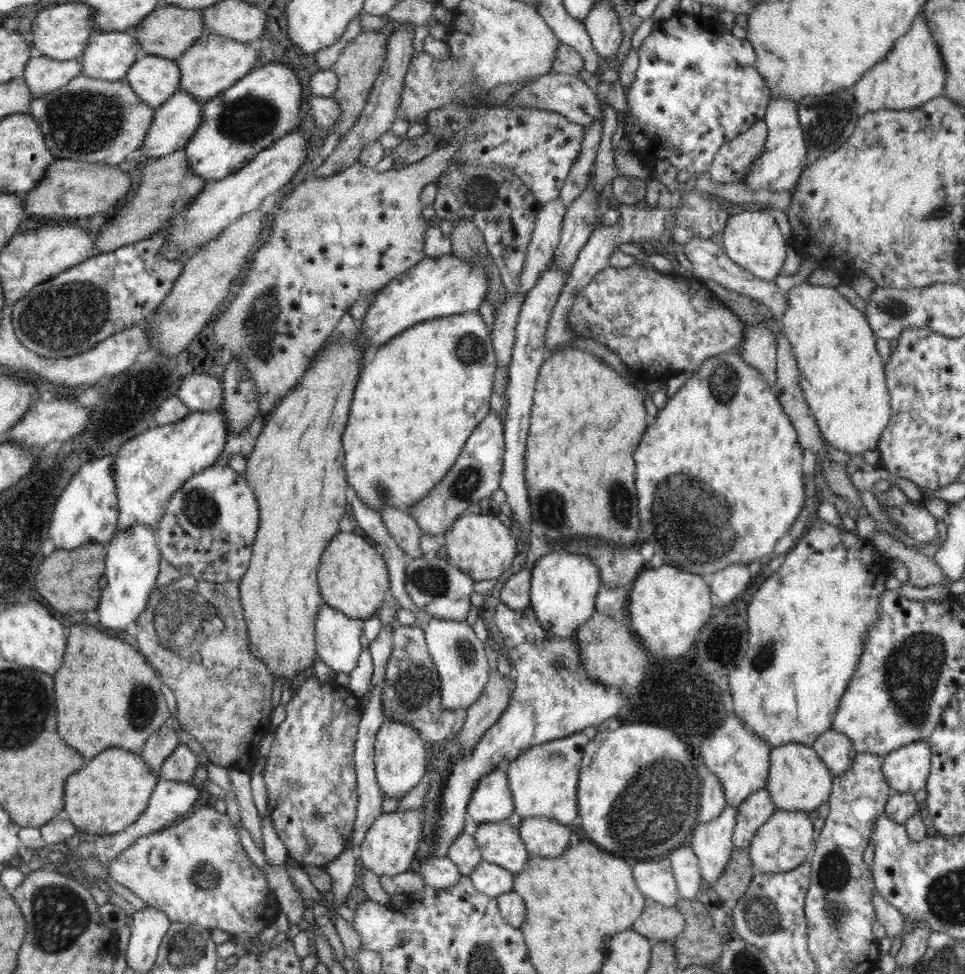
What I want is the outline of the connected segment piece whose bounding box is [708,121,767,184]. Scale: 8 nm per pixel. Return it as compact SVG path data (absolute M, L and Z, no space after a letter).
M758 121L744 134L720 146L708 170L710 180L714 184L738 183L748 172L754 170L752 164L764 152L766 138L766 123Z

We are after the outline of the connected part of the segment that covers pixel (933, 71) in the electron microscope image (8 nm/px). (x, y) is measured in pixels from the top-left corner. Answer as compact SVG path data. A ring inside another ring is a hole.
M920 12L914 19L913 26L894 43L892 50L859 78L853 87L854 97L868 111L920 107L928 100L944 95L946 85L944 72L946 67L938 43L930 33L924 13Z

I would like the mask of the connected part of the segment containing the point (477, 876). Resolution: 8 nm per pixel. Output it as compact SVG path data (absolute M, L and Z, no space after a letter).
M484 860L472 870L469 877L476 890L488 896L498 897L513 890L513 874Z

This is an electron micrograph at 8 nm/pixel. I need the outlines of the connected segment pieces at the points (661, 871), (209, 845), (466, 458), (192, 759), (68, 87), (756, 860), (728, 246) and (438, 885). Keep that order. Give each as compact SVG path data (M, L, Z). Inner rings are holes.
M669 858L639 861L632 867L636 886L645 898L666 907L677 907L680 894Z
M207 806L200 810L196 809L176 826L142 836L130 844L129 848L108 863L107 871L118 884L126 886L147 906L156 906L164 910L165 915L173 923L186 923L211 931L222 930L232 936L231 940L235 944L246 944L250 950L257 952L271 949L269 942L257 946L253 943L260 936L260 932L277 919L280 913L279 905L265 873L248 857L240 843L237 829L226 813L220 814Z
M488 412L480 425L470 434L465 448L458 455L451 470L436 487L409 508L408 513L414 516L423 534L446 534L448 528L451 528L472 504L478 503L481 498L491 497L500 489L504 451L503 415Z
M179 745L172 751L172 754L164 760L159 777L174 782L190 782L196 773L199 762L196 754L186 745Z
M80 74L68 81L55 92L50 92L44 97L33 99L30 103L30 116L38 123L48 150L55 159L70 159L90 164L120 164L126 156L138 150L148 127L152 123L154 110L144 104L131 90L128 81L122 80L94 80L90 76Z
M777 809L775 814L760 826L756 836L751 841L748 856L756 872L779 873L788 872L805 863L807 854L815 843L813 820L805 812L784 811Z
M745 210L740 214L727 216L724 226L724 252L740 267L745 268L762 280L774 280L783 268L786 258L786 236L780 233L780 227L772 216L759 210Z
M447 855L424 859L419 874L426 885L435 889L444 889L456 884L462 875Z

